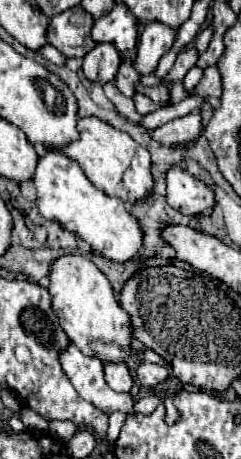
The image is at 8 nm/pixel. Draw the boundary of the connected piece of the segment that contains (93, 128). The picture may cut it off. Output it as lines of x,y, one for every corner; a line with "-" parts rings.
85,116
77,120
77,130
79,130
79,140
69,142
63,146
63,154
75,160
85,176
105,194
121,198
127,206
133,202
141,200
143,196
149,196
153,190
153,176
151,176
151,156
147,148
137,144
127,132
121,132
113,128
111,124
95,118
95,116

